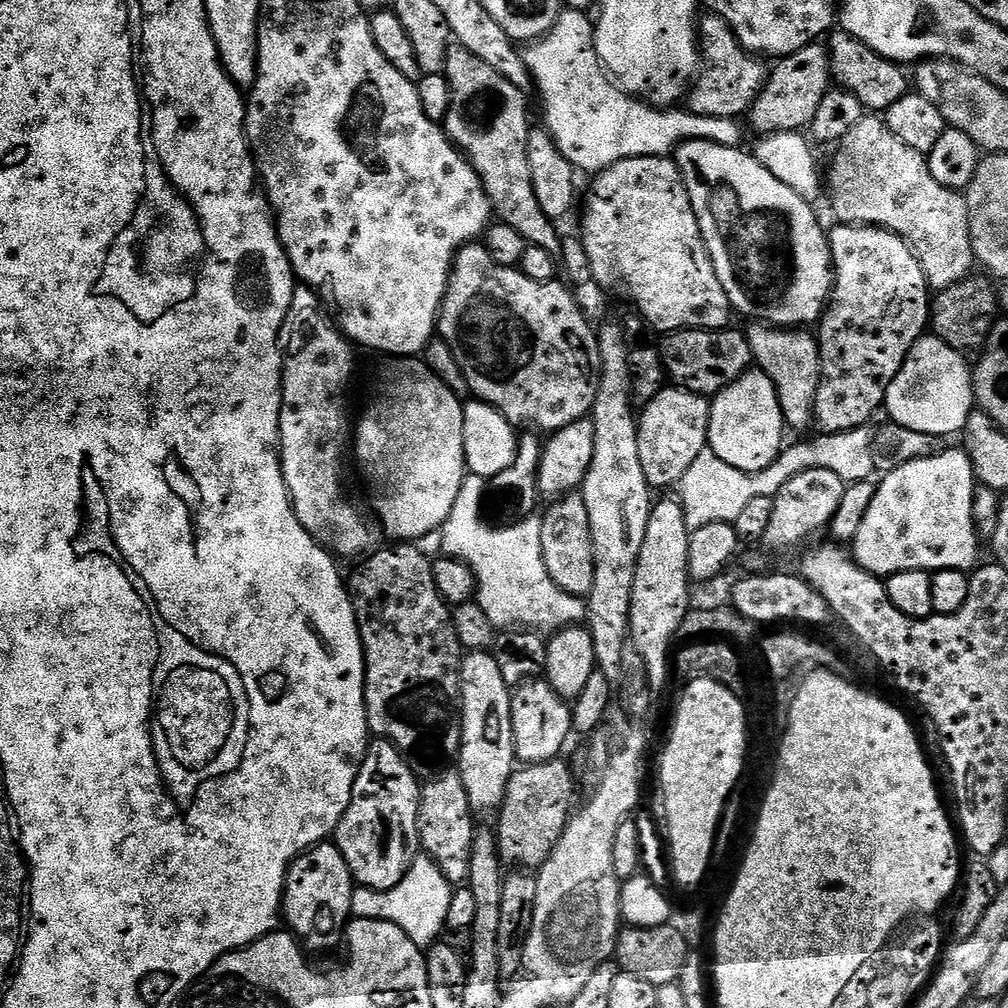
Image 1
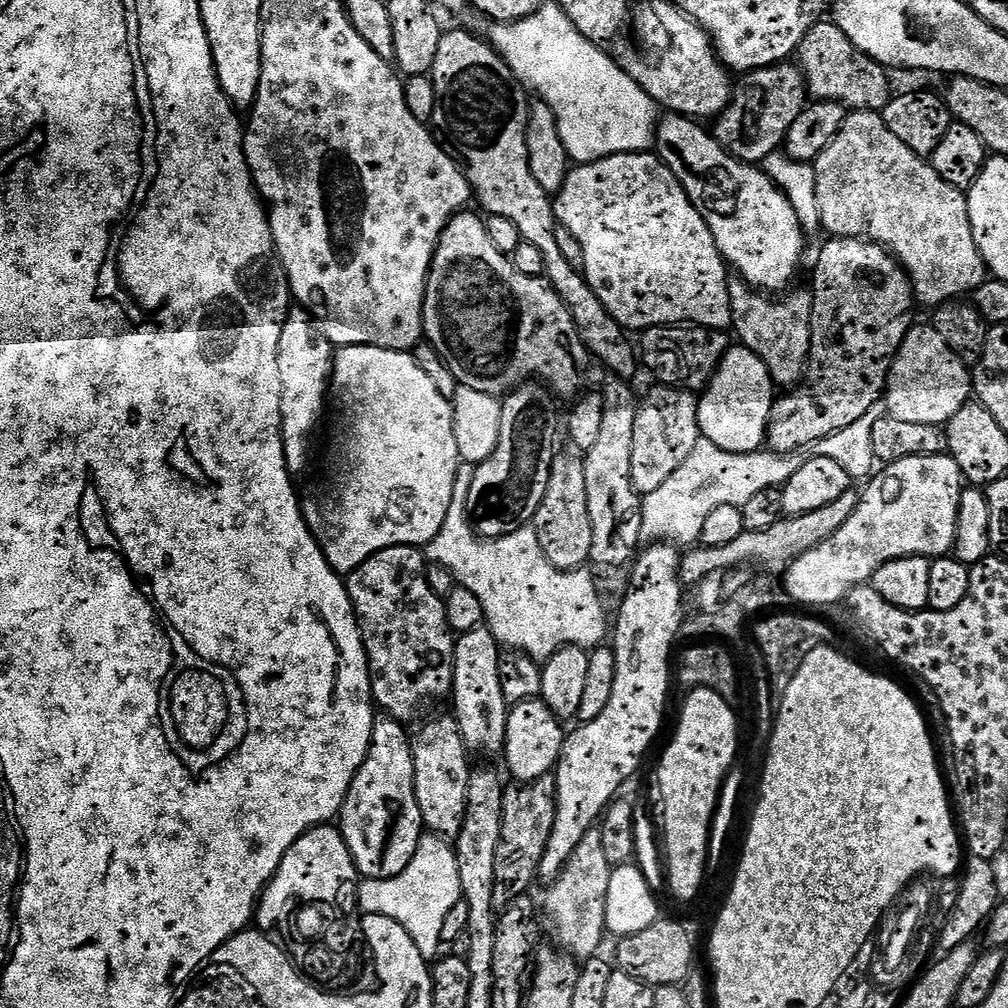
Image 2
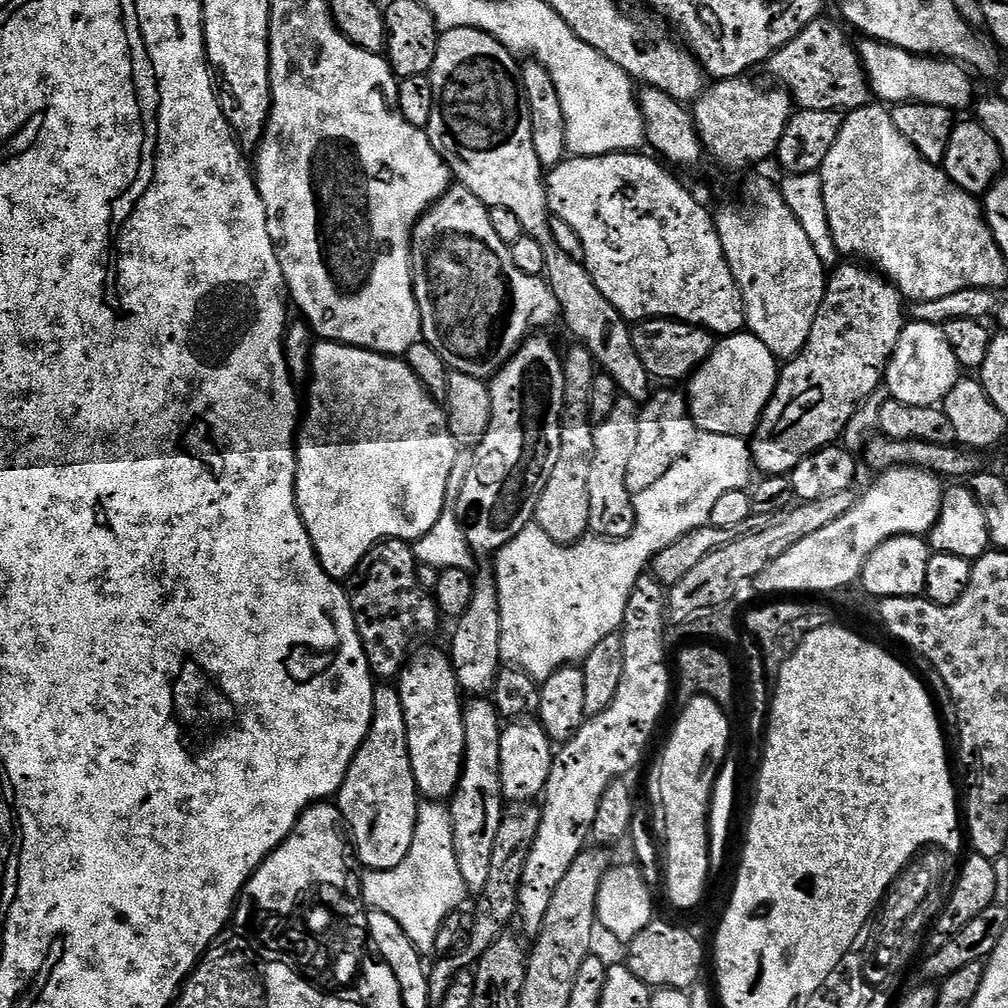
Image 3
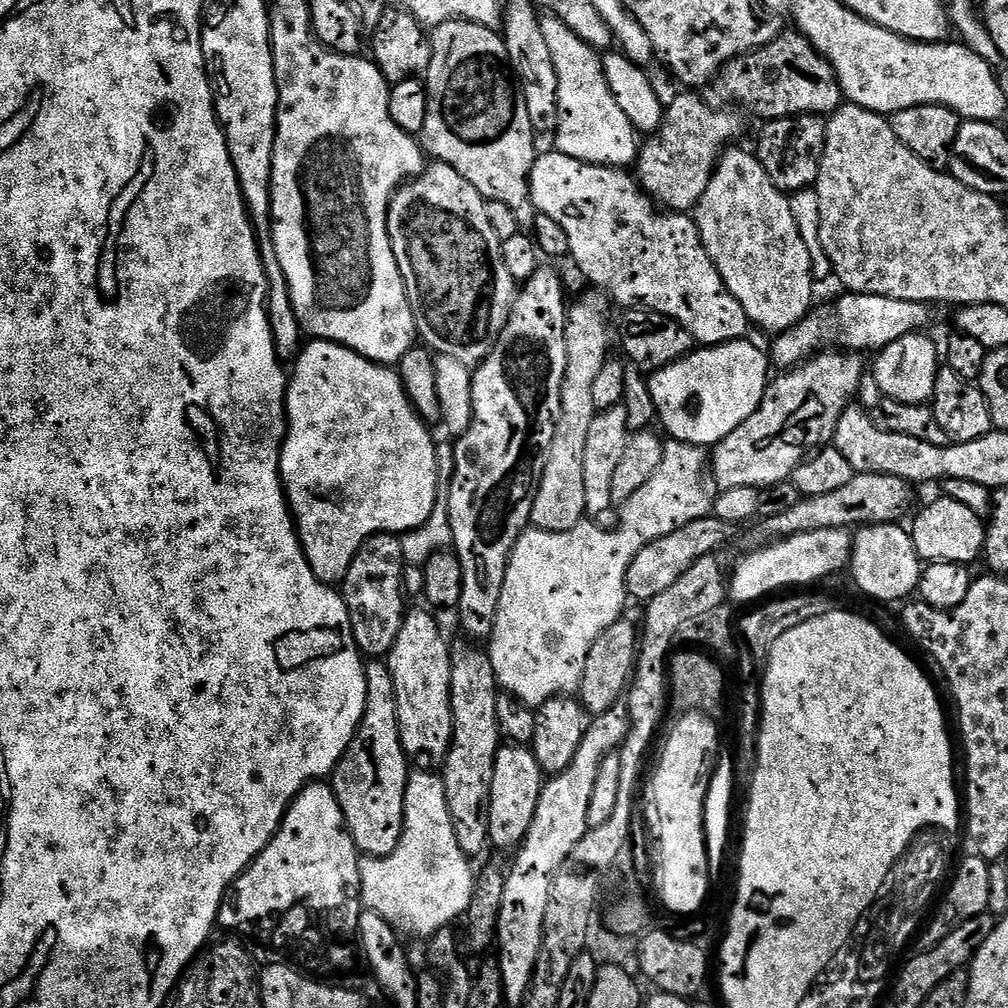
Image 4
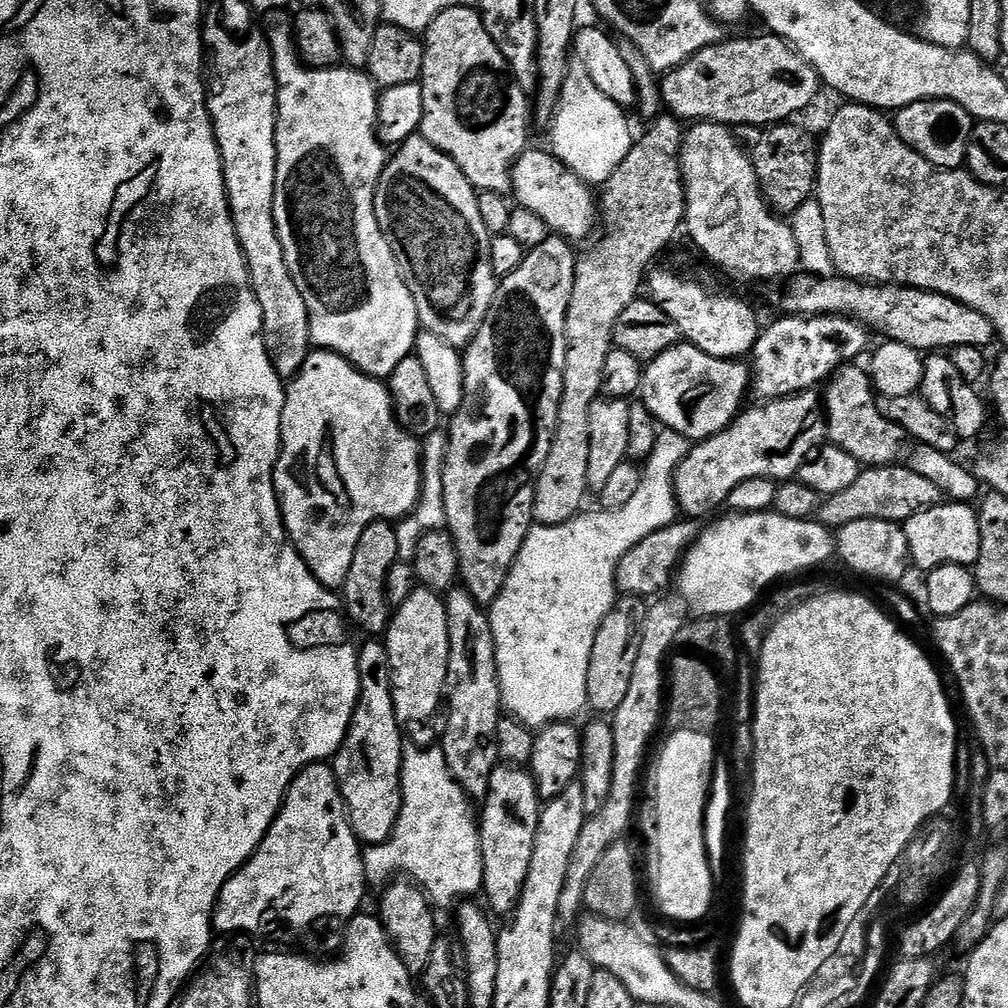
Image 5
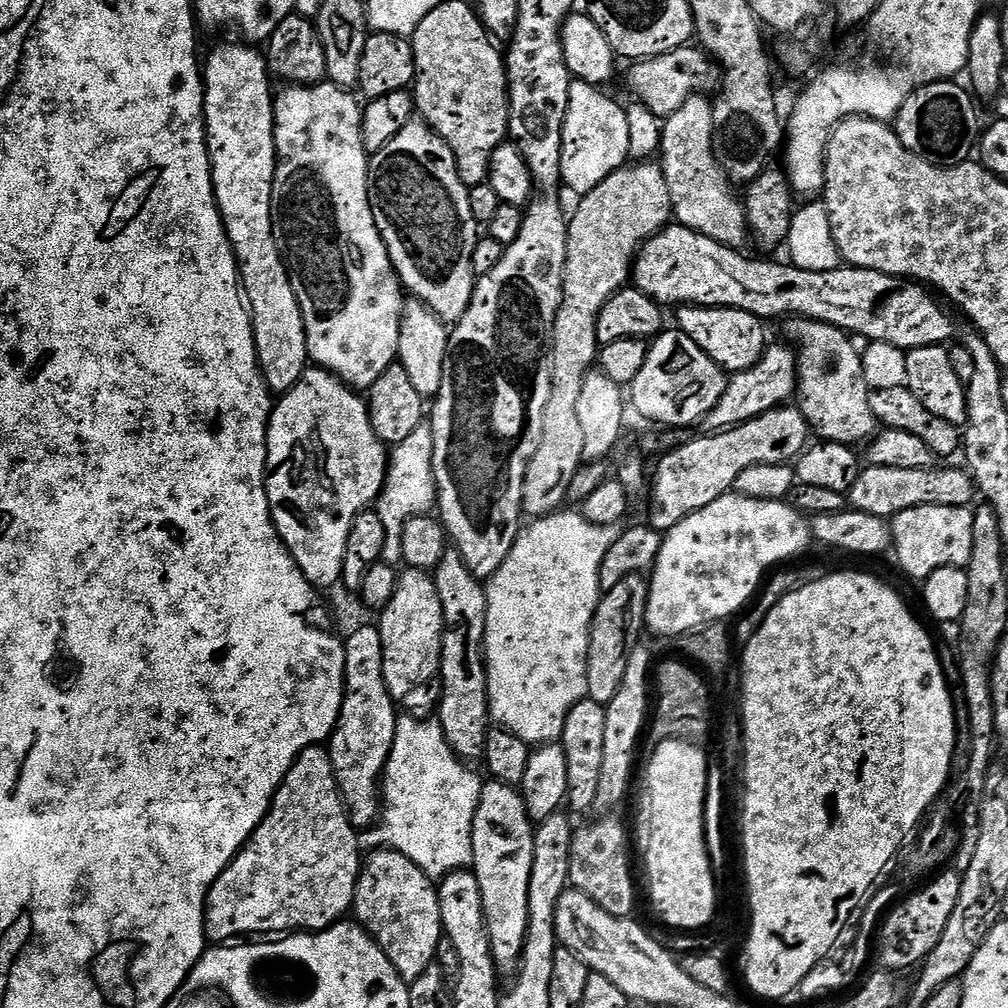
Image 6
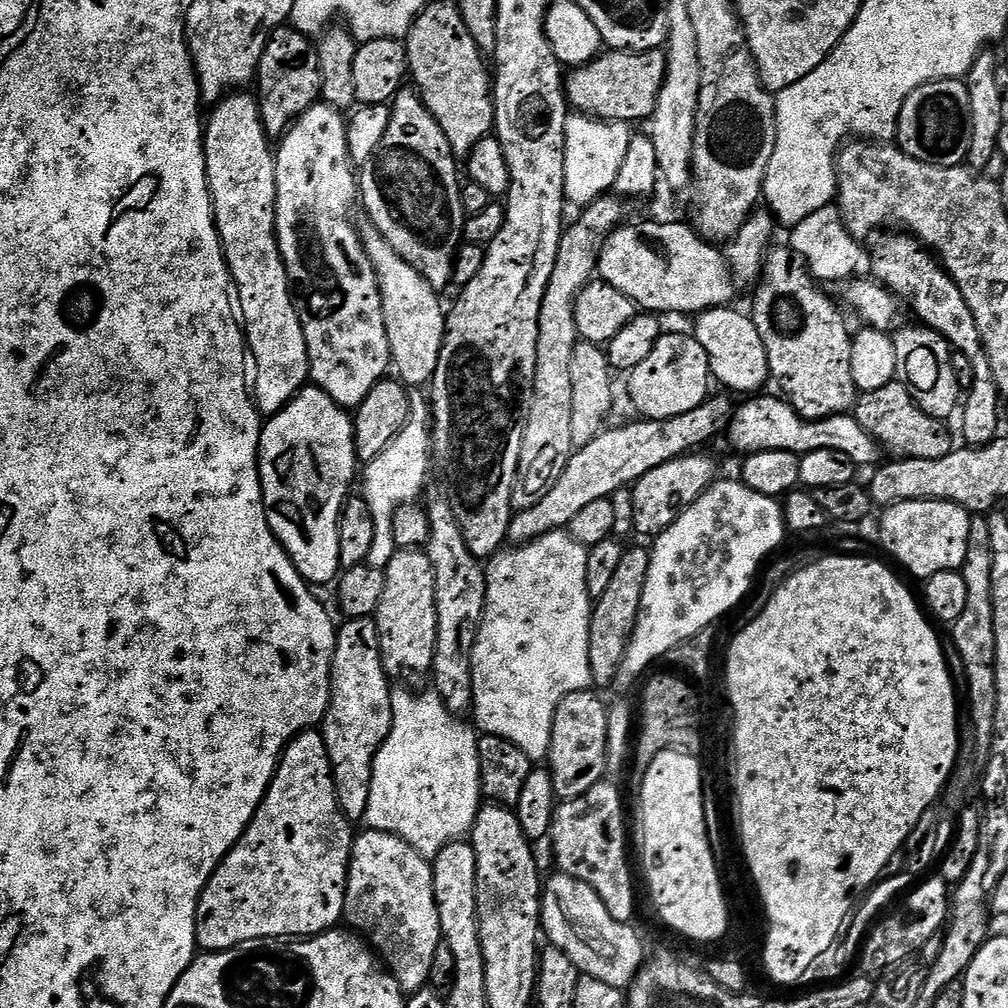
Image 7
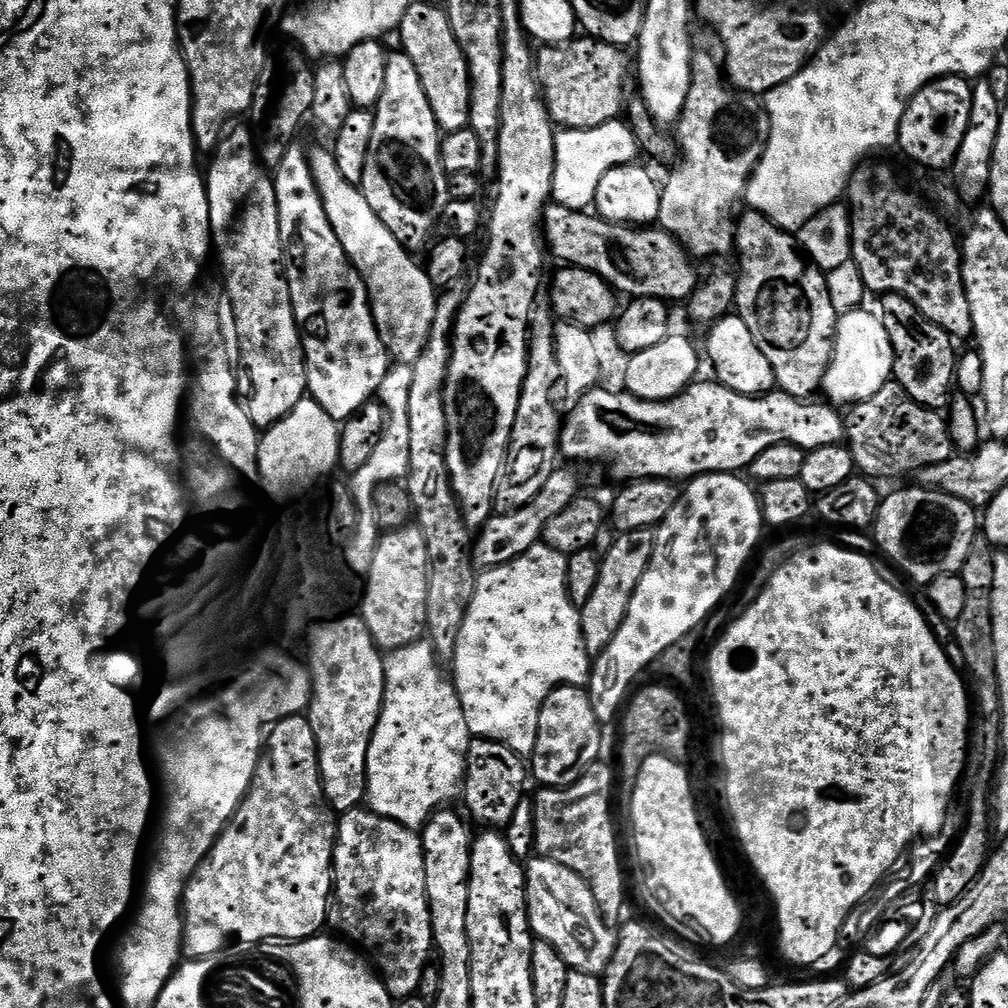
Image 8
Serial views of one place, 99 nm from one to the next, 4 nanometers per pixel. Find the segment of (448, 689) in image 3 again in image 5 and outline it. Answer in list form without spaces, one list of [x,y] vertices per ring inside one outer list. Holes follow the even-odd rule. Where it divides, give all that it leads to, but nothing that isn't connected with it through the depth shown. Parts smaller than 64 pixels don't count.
[[[417,587],[406,598],[406,602],[395,605],[388,621],[388,631],[382,643],[386,646],[390,658],[390,674],[392,675],[392,697],[394,710],[401,725],[424,724],[436,711],[441,711],[442,701],[446,696],[444,683],[448,673],[448,659],[450,658],[450,630],[448,629],[448,615],[444,605],[444,596],[432,592],[428,588]]]

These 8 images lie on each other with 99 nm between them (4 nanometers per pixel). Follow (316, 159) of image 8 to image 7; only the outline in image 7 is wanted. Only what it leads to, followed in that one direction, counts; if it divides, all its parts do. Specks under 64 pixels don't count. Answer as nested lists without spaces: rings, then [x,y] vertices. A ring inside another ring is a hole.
[[[370,222],[365,223],[365,228],[359,229],[360,241],[364,244],[366,254],[376,271],[380,293],[382,294],[382,316],[386,326],[386,338],[390,342],[391,363],[394,365],[395,375],[405,385],[424,386],[431,381],[436,372],[440,351],[444,345],[444,325],[446,323],[446,308],[440,305],[437,289],[431,288],[382,238],[382,234]],[[424,384],[424,385],[420,385]]]

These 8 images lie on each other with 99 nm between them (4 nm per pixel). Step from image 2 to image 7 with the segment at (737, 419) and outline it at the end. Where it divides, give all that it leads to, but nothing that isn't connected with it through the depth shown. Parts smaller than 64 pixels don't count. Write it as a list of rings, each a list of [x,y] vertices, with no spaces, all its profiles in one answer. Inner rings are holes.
[[[661,335],[660,341],[654,346],[654,350],[650,350],[646,362],[642,362],[642,366],[633,368],[627,380],[628,392],[632,395],[632,404],[640,411],[639,415],[641,417],[649,420],[665,420],[666,418],[674,418],[678,414],[686,414],[697,408],[710,395],[710,389],[708,389],[710,373],[708,371],[706,350],[702,350],[702,346],[696,341],[695,335]]]

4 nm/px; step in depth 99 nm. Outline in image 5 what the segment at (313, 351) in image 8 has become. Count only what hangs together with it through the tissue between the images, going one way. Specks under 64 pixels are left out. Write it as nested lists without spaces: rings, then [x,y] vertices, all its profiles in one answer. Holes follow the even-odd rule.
[[[275,8],[263,13],[262,31],[272,47],[272,65],[276,71],[276,189],[274,190],[274,222],[276,233],[282,242],[282,254],[286,258],[286,266],[290,270],[290,278],[294,278],[294,286],[298,286],[298,294],[302,294],[302,302],[306,302],[306,314],[310,322],[310,338],[317,349],[326,352],[337,352],[346,358],[360,372],[368,376],[386,378],[402,362],[402,358],[413,355],[416,337],[420,328],[420,319],[414,306],[414,298],[406,286],[400,273],[398,262],[378,226],[378,218],[374,210],[376,187],[380,175],[390,156],[385,145],[376,137],[376,97],[378,89],[368,77],[367,71],[347,66],[335,68],[309,68],[296,54],[296,43],[292,40],[292,16],[283,8]]]

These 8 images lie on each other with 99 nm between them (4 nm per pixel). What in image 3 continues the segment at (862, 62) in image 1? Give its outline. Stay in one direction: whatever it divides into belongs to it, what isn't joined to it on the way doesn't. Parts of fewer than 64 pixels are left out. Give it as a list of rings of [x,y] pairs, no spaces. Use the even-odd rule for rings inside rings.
[[[828,18],[808,24],[786,46],[768,59],[766,71],[775,83],[791,97],[793,105],[800,110],[830,110],[847,114],[855,108],[867,108],[870,104],[868,78],[860,57],[848,45],[843,32]]]

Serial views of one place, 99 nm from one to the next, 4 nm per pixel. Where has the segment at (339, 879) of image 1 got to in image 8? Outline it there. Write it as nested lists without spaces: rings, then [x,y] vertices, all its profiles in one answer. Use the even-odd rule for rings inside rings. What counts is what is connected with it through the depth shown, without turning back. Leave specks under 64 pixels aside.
[[[307,715],[291,716],[282,722],[278,722],[269,731],[268,742],[264,749],[264,755],[260,757],[260,765],[256,776],[252,780],[252,786],[248,790],[242,805],[242,810],[235,812],[232,821],[225,826],[216,845],[208,851],[208,857],[196,868],[196,872],[188,881],[184,889],[182,901],[182,919],[184,921],[184,939],[182,952],[188,958],[205,958],[214,956],[221,944],[228,940],[258,940],[265,936],[305,936],[313,932],[317,926],[322,926],[321,920],[325,912],[329,910],[334,881],[332,879],[332,851],[336,849],[336,829],[338,827],[337,813],[332,811],[324,797],[324,782],[320,779],[320,755],[314,738],[314,730],[310,726]]]

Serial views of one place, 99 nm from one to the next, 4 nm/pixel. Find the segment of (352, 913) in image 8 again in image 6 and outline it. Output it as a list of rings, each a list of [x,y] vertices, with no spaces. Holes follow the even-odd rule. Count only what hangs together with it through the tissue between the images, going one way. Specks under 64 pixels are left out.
[[[381,847],[373,851],[372,856],[363,861],[360,877],[356,883],[356,893],[352,899],[351,911],[355,923],[365,928],[377,946],[390,958],[394,970],[398,970],[405,982],[416,980],[427,968],[433,967],[436,947],[442,944],[442,929],[440,926],[440,893],[437,885],[428,879],[426,873],[406,854],[395,852],[393,848]]]

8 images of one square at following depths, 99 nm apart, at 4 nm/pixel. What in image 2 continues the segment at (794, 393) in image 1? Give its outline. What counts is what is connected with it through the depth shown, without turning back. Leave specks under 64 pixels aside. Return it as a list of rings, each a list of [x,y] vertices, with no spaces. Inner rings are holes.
[[[743,287],[732,288],[732,328],[740,335],[739,343],[766,362],[766,370],[772,376],[773,385],[799,385],[796,383],[806,376],[812,351],[811,291],[789,291],[783,298],[773,298],[751,287]]]

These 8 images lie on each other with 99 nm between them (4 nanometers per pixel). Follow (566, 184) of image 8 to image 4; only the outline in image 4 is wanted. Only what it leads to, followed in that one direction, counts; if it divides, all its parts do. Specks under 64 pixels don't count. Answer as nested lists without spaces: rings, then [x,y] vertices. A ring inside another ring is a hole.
[[[541,19],[540,25],[542,34],[546,34],[546,47],[550,49],[550,58],[558,74],[555,151],[587,164],[631,165],[638,151],[638,133],[630,118],[626,118],[622,106],[618,106],[606,82],[601,57],[583,44],[560,19],[551,19]]]

